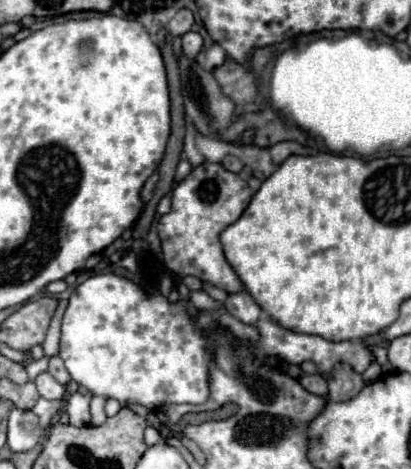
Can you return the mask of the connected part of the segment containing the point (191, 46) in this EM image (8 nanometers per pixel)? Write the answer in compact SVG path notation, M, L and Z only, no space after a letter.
M186 33L184 37L182 37L182 53L184 53L184 57L186 59L196 59L196 55L200 53L200 49L202 49L202 37L200 37L200 33Z

